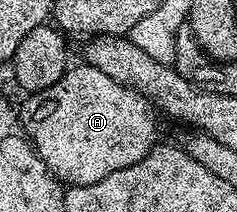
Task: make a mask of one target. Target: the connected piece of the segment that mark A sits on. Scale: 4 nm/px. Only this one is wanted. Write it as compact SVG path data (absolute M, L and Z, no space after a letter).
M84 62L78 64L78 68L66 68L63 78L59 78L55 86L26 95L25 105L19 108L29 143L39 158L43 158L53 177L65 186L87 186L91 182L99 182L99 178L107 178L107 174L115 174L115 170L135 166L135 162L143 159L158 143L157 120L153 117L155 109L146 96L115 82L115 78L107 78L107 74L103 74L103 70L95 70L95 66Z

